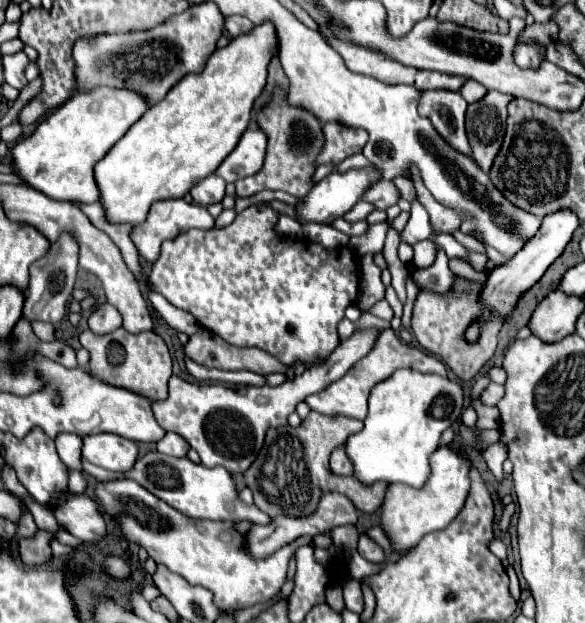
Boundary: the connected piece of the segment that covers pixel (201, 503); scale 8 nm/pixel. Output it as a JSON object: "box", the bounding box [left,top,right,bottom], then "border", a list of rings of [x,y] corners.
{"box":[81,452,271,524],"border":[[[149,452],[145,456],[141,456],[137,460],[137,464],[133,466],[133,470],[129,470],[127,474],[115,474],[115,472],[107,472],[103,468],[97,468],[93,464],[87,464],[85,458],[81,458],[83,464],[83,472],[91,474],[97,480],[115,480],[115,478],[131,478],[135,482],[139,482],[141,486],[145,486],[151,494],[155,494],[157,498],[161,498],[163,502],[167,502],[169,506],[173,506],[177,512],[181,512],[183,516],[189,516],[193,520],[223,520],[223,522],[241,522],[241,520],[249,520],[255,524],[269,524],[271,518],[261,512],[255,506],[243,504],[239,500],[239,492],[237,492],[237,484],[233,480],[233,476],[217,466],[217,468],[207,468],[203,464],[193,464],[189,458],[173,458],[173,456],[165,456],[159,452]]]}

